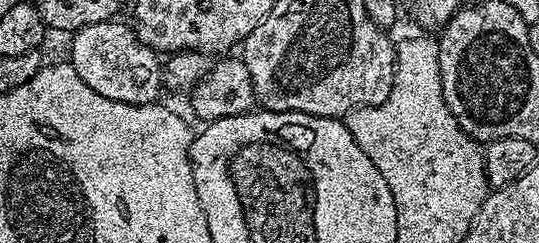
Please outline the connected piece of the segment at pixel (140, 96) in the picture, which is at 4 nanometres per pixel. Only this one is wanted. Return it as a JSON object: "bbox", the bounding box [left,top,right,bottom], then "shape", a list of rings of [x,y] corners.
{"bbox":[68,19,164,104],"shape":[[[121,19],[102,20],[99,24],[84,26],[73,33],[70,44],[70,56],[68,62],[96,90],[96,94],[104,94],[104,98],[112,98],[116,102],[128,102],[129,104],[153,104],[159,99],[164,88],[164,64],[159,53],[152,48],[147,48],[146,43],[140,39],[137,31],[129,23],[121,24]]]}

